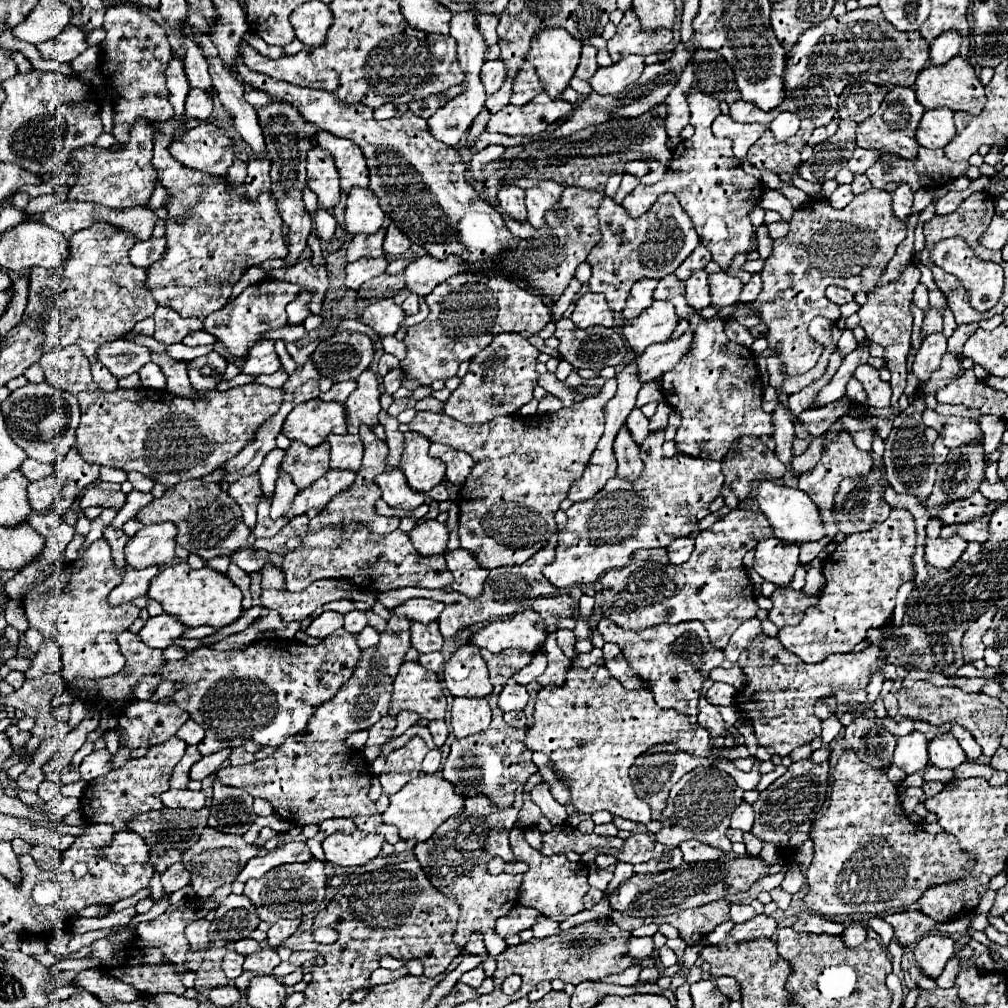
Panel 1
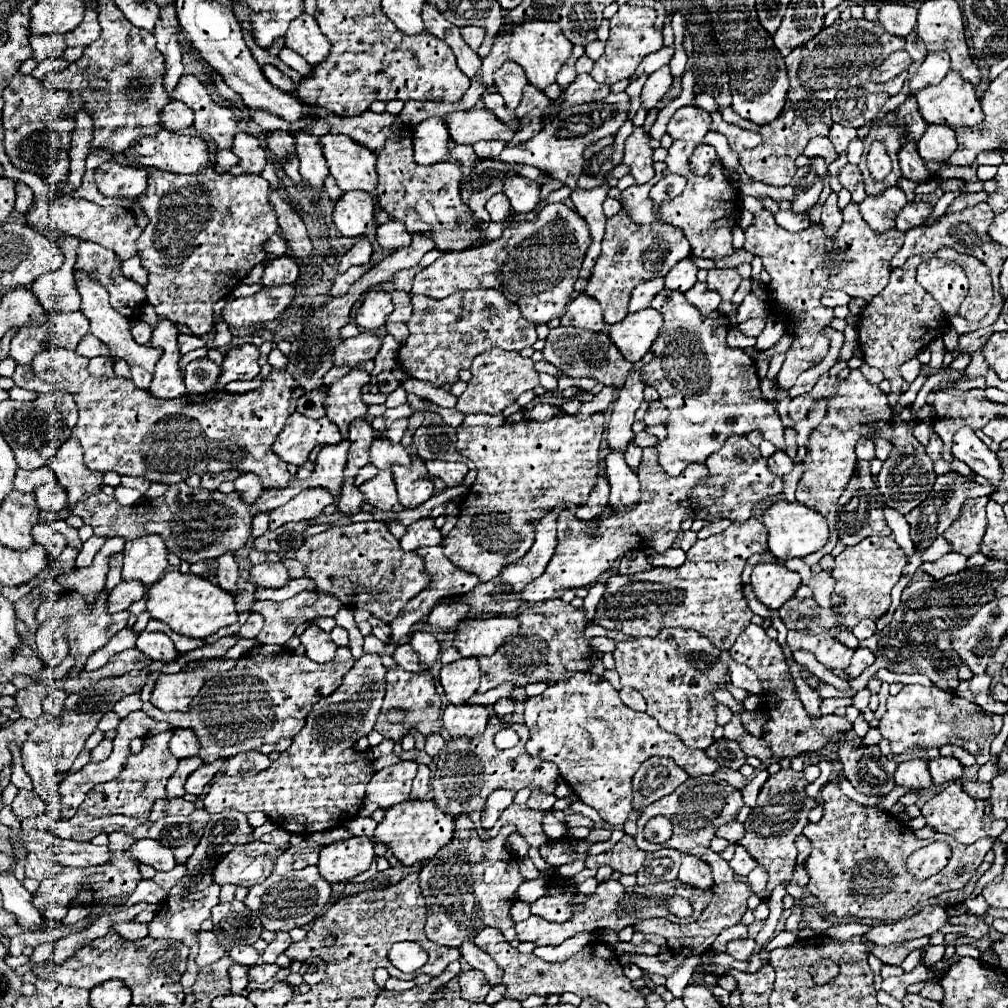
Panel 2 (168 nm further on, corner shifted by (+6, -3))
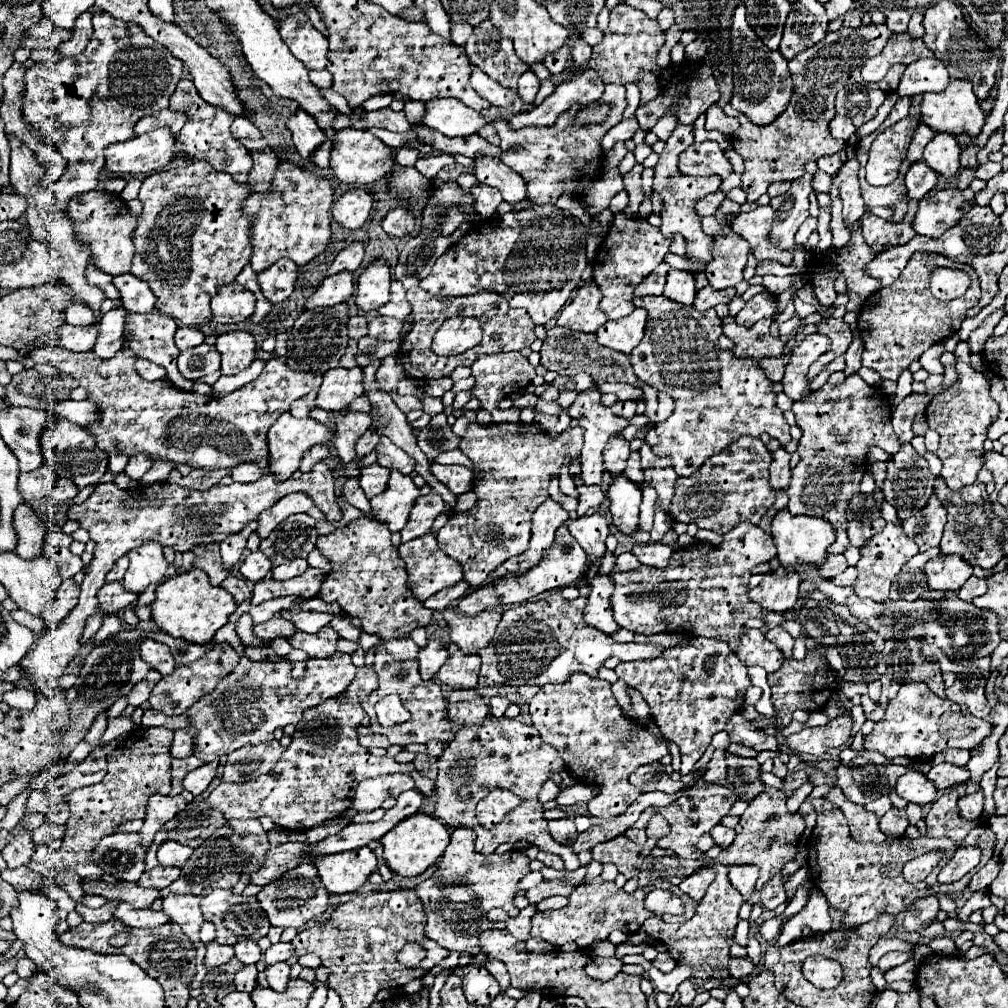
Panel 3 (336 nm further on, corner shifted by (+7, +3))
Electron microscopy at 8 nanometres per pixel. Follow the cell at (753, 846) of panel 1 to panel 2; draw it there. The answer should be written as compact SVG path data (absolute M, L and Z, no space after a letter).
M736 845L734 859L730 861L730 867L734 869L734 873L736 873L738 877L746 877L746 875L756 867L756 865L758 865L758 863L756 863L748 853L744 853L744 847Z

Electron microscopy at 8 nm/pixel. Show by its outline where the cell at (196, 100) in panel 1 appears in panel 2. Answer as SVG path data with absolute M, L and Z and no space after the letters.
M170 101L160 113L160 127L166 131L182 133L192 127L192 111L180 101Z

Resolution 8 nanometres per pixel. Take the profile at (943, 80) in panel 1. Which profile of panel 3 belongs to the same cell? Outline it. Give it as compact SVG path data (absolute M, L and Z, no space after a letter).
M951 79L943 93L925 93L921 101L921 121L929 125L933 131L947 131L951 135L969 133L979 135L981 127L985 125L985 113L979 107L979 99L971 89L971 81L965 79Z

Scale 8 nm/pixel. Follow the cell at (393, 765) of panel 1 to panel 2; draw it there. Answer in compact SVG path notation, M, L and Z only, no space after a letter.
M400 761L392 767L384 767L370 779L366 787L366 797L380 807L392 807L406 801L416 771L418 765L414 761Z

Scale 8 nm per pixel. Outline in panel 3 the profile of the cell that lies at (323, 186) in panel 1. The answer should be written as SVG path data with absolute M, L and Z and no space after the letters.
M303 109L295 111L295 115L287 121L287 129L293 135L295 151L305 161L309 161L313 157L315 149L327 139L327 135L323 135L323 129L319 129L315 117L305 113Z

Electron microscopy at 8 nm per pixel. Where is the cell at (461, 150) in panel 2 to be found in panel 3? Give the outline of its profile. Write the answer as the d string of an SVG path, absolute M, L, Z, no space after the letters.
M439 153L439 155L427 155L427 157L421 157L417 163L415 163L415 169L425 175L425 177L435 177L439 173L439 169L443 169L445 165L451 165L455 163L455 157L449 155L449 153Z

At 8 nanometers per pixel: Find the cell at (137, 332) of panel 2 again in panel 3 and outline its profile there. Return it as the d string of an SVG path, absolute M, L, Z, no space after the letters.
M153 311L153 313L147 313L147 315L141 315L141 313L131 313L129 319L127 319L127 325L125 325L125 331L127 331L127 343L129 347L135 351L137 357L143 357L143 359L149 359L161 367L167 369L167 375L175 387L184 391L192 391L193 381L185 380L177 367L177 355L179 355L179 349L175 345L175 331L177 331L177 323L173 317L167 317L167 315L159 315L159 311Z

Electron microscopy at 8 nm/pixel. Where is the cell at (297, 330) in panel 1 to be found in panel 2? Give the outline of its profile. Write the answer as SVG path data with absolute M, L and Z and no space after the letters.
M182 333L180 337L178 337L178 349L180 349L180 353L184 355L184 353L190 353L190 351L194 351L194 349L200 349L200 347L204 347L206 345L206 341L202 339L202 337L196 337L196 335L190 335L190 333Z

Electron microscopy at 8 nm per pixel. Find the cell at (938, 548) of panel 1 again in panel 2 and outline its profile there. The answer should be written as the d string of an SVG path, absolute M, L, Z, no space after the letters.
M948 553L948 555L940 557L934 563L922 563L920 569L938 581L938 579L942 579L946 575L954 575L954 573L960 573L962 569L966 569L966 561L968 559L964 559L964 555Z

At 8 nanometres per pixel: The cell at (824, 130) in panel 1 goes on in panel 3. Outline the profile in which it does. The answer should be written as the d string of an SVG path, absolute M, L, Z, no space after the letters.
M839 151L839 153L833 153L833 157L819 157L819 163L817 165L819 165L821 171L825 171L829 175L835 175L845 159L847 159L845 157L845 151Z

